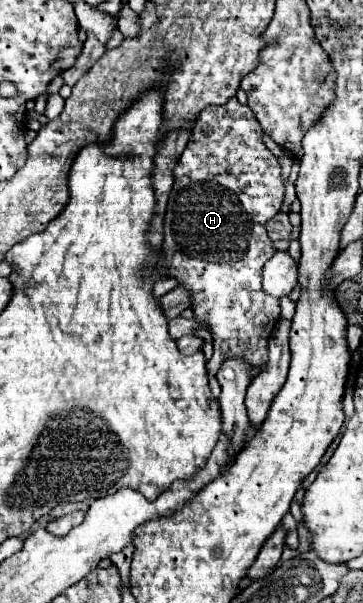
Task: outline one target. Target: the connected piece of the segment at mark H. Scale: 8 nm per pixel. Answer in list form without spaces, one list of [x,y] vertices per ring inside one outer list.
[[[235,97],[233,101],[229,101],[227,105],[219,105],[219,107],[211,107],[211,109],[205,109],[193,131],[191,131],[191,137],[189,137],[189,143],[183,151],[183,155],[179,157],[175,169],[173,169],[173,175],[175,175],[175,183],[173,183],[173,189],[171,189],[171,195],[169,195],[169,203],[167,203],[167,215],[165,215],[165,241],[163,241],[163,251],[161,251],[161,263],[165,265],[165,277],[173,277],[179,281],[181,287],[185,287],[189,293],[191,293],[191,309],[195,313],[195,319],[197,321],[203,321],[211,335],[213,335],[213,357],[209,359],[207,363],[207,371],[209,375],[217,375],[219,367],[223,365],[223,361],[227,359],[243,359],[247,361],[249,365],[263,365],[269,357],[269,351],[267,351],[267,343],[269,343],[269,337],[279,321],[279,299],[277,297],[271,297],[269,293],[263,291],[261,287],[261,269],[263,265],[273,257],[275,249],[271,247],[271,241],[267,237],[267,231],[265,231],[265,223],[275,217],[281,209],[281,203],[283,203],[283,193],[285,193],[285,185],[283,185],[283,177],[281,177],[281,167],[279,167],[279,161],[271,155],[271,151],[265,147],[263,143],[263,129],[261,125],[257,123],[255,115],[251,113],[251,109],[247,105],[241,105]]]

